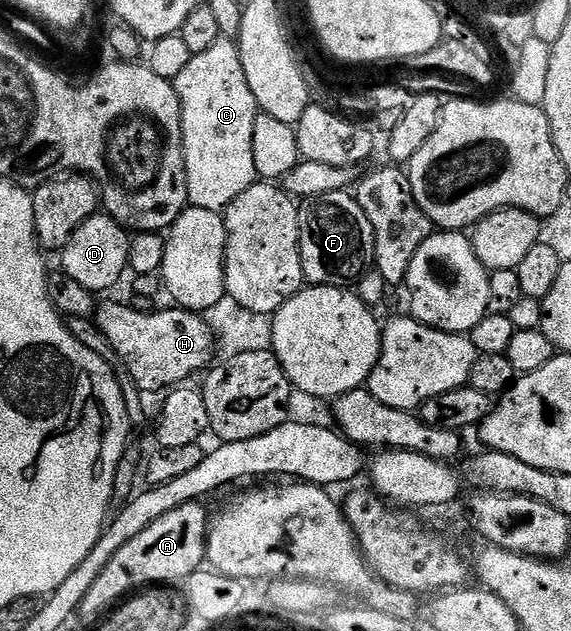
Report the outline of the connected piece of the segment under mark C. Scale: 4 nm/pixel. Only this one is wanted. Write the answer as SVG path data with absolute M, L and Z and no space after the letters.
M220 37L204 53L192 56L188 66L181 70L173 83L182 102L188 203L194 208L222 213L257 180L253 161L253 127L259 111L253 92L249 90L249 82L246 81L238 45L230 37Z

